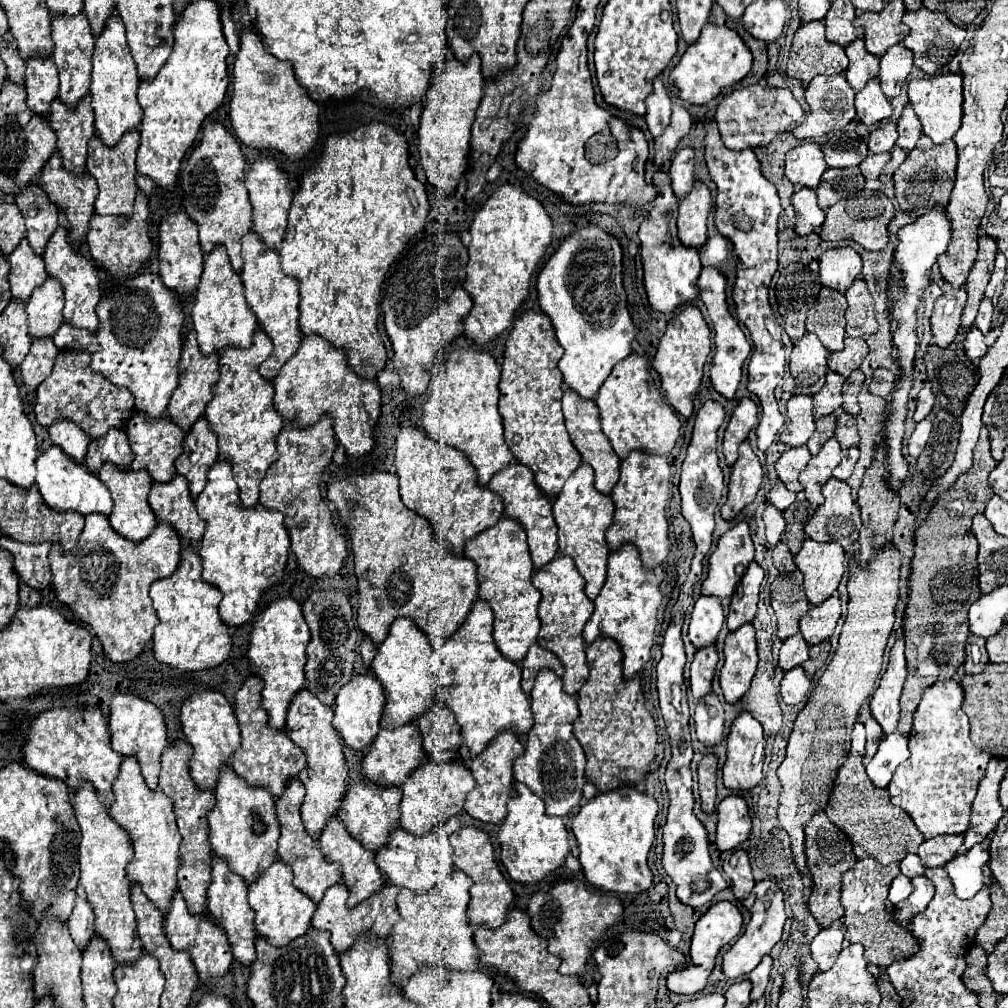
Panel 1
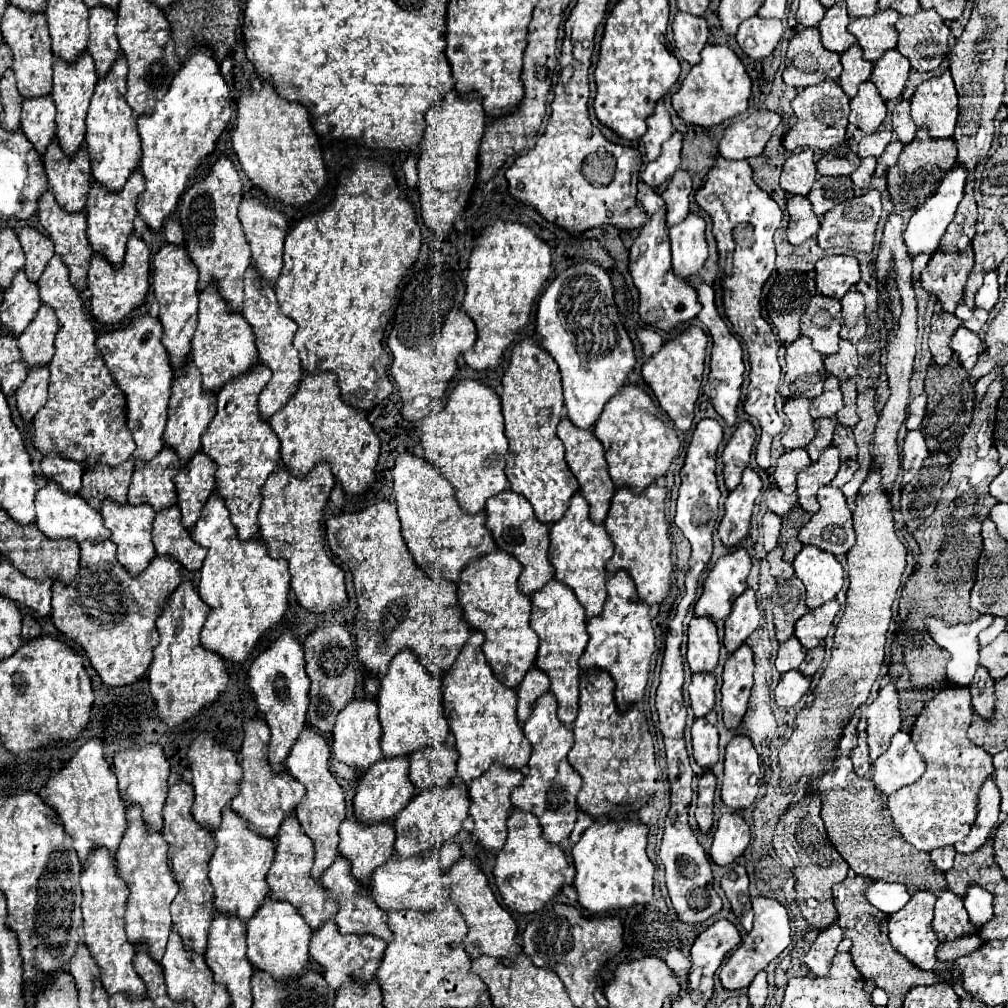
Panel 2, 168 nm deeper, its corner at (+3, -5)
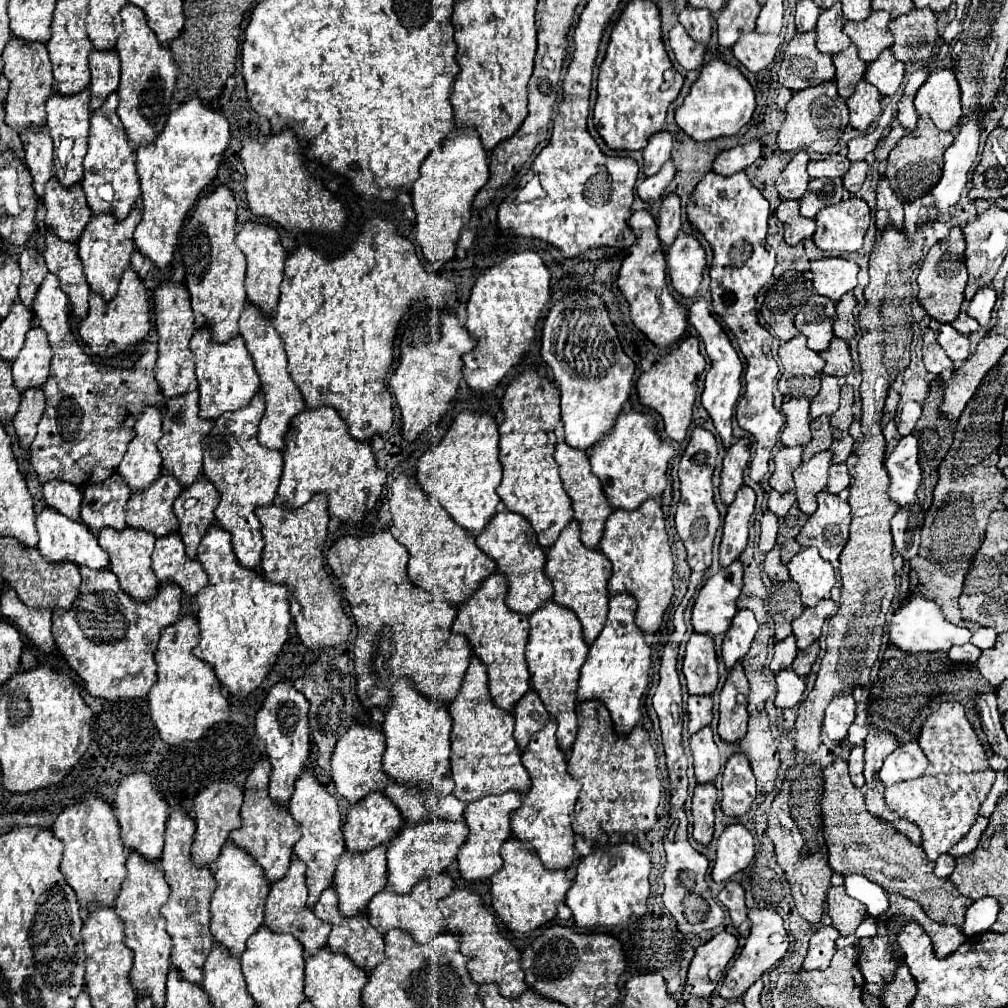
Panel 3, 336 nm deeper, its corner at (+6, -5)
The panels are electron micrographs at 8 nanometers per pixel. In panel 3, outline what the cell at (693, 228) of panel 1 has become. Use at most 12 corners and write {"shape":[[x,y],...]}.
{"shape":[[679,232],[667,250],[673,288],[695,296],[705,250],[693,234]]}

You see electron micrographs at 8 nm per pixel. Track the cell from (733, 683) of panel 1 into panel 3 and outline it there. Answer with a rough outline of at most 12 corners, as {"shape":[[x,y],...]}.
{"shape":[[737,662],[719,704],[719,736],[737,742],[747,730],[749,682]]}

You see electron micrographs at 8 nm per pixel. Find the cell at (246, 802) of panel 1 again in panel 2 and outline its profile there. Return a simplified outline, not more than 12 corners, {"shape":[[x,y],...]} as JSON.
{"shape":[[230,806],[214,834],[214,906],[248,922],[268,896],[274,840]]}

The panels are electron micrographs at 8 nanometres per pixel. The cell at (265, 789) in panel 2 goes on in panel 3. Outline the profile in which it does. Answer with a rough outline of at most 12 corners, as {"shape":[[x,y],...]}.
{"shape":[[269,760],[245,784],[231,840],[267,880],[287,872],[301,828],[267,792]]}

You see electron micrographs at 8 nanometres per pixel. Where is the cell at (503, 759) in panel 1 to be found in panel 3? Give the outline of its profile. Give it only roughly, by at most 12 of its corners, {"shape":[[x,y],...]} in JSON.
{"shape":[[509,790],[467,804],[459,872],[471,882],[503,866],[509,816],[523,796]]}

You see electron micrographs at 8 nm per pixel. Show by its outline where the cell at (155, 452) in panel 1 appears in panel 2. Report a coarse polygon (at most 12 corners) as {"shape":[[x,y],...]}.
{"shape":[[172,448],[136,460],[130,504],[154,512],[176,504],[174,476],[182,468]]}

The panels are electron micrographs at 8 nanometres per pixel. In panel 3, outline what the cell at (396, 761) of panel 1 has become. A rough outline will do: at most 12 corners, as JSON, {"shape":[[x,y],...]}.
{"shape":[[381,790],[351,806],[347,850],[387,844],[403,828],[399,808]]}

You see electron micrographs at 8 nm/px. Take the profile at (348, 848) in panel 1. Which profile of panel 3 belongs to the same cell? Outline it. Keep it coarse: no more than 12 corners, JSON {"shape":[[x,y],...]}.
{"shape":[[335,886],[315,914],[331,924],[329,946],[367,972],[383,962],[383,934],[365,914],[343,916]]}

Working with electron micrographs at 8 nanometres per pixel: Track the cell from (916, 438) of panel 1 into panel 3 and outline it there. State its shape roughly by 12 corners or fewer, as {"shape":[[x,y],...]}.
{"shape":[[903,436],[889,454],[889,496],[899,506],[917,500],[919,442]]}

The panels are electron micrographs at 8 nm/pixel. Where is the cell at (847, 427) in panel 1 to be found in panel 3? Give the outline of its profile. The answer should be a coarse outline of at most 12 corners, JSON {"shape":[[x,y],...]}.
{"shape":[[835,430],[831,444],[833,464],[845,462],[855,440]]}

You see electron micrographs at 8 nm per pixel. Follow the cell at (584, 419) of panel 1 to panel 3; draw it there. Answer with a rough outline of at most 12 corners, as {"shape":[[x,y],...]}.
{"shape":[[557,442],[555,460],[581,540],[595,548],[613,512],[587,452]]}

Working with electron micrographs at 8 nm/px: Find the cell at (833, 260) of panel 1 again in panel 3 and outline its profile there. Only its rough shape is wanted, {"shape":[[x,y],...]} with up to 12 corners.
{"shape":[[845,258],[811,264],[817,294],[837,302],[857,286],[859,266]]}

